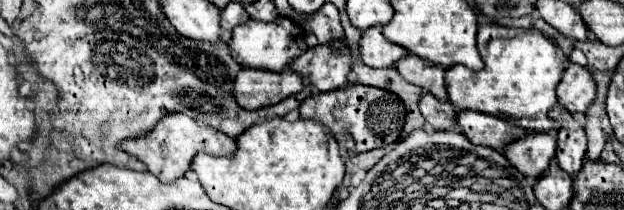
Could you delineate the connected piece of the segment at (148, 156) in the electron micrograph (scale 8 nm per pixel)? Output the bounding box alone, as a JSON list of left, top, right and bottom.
[120,113,236,183]

